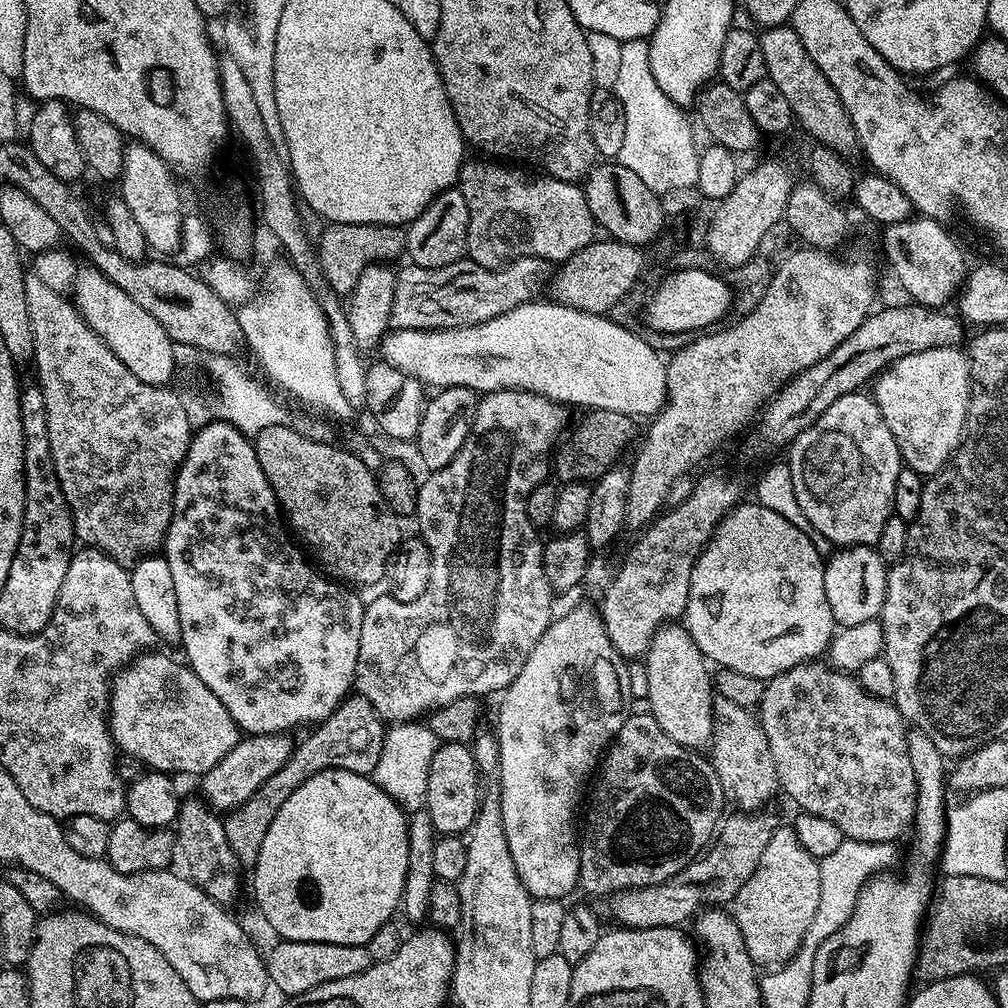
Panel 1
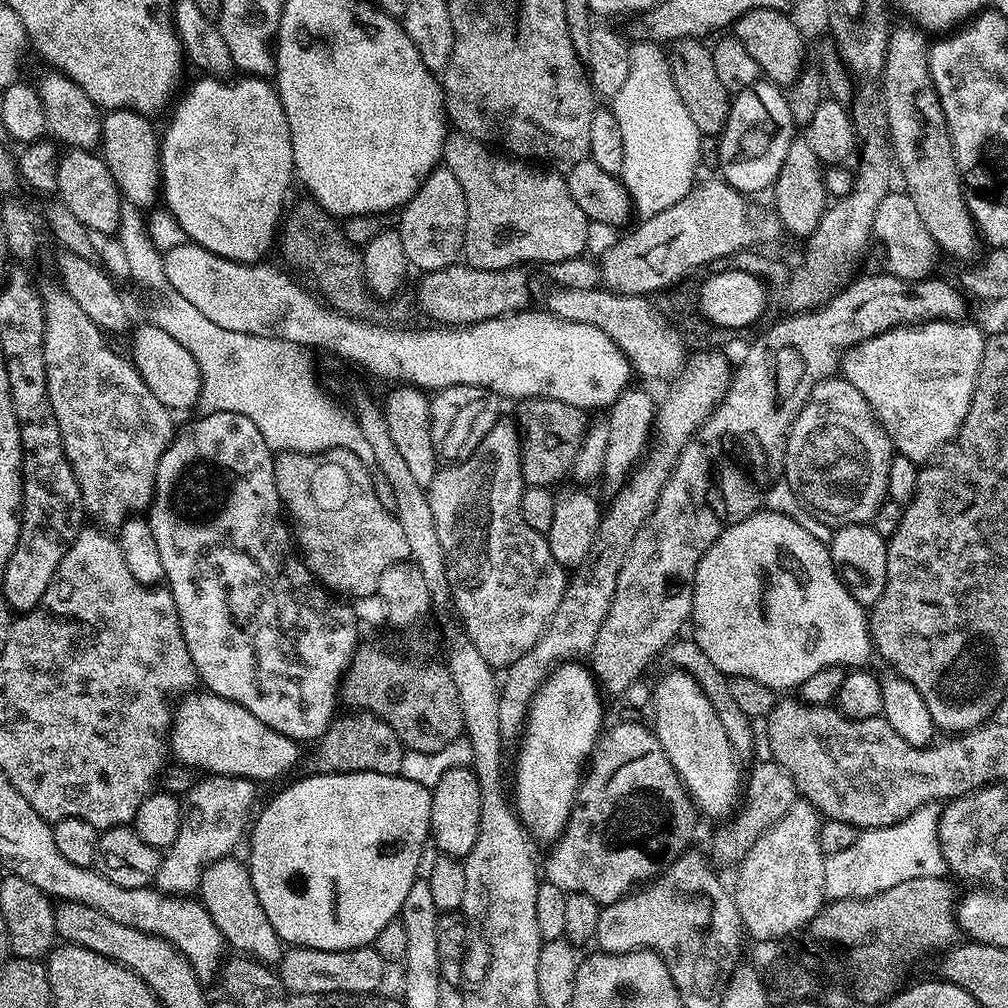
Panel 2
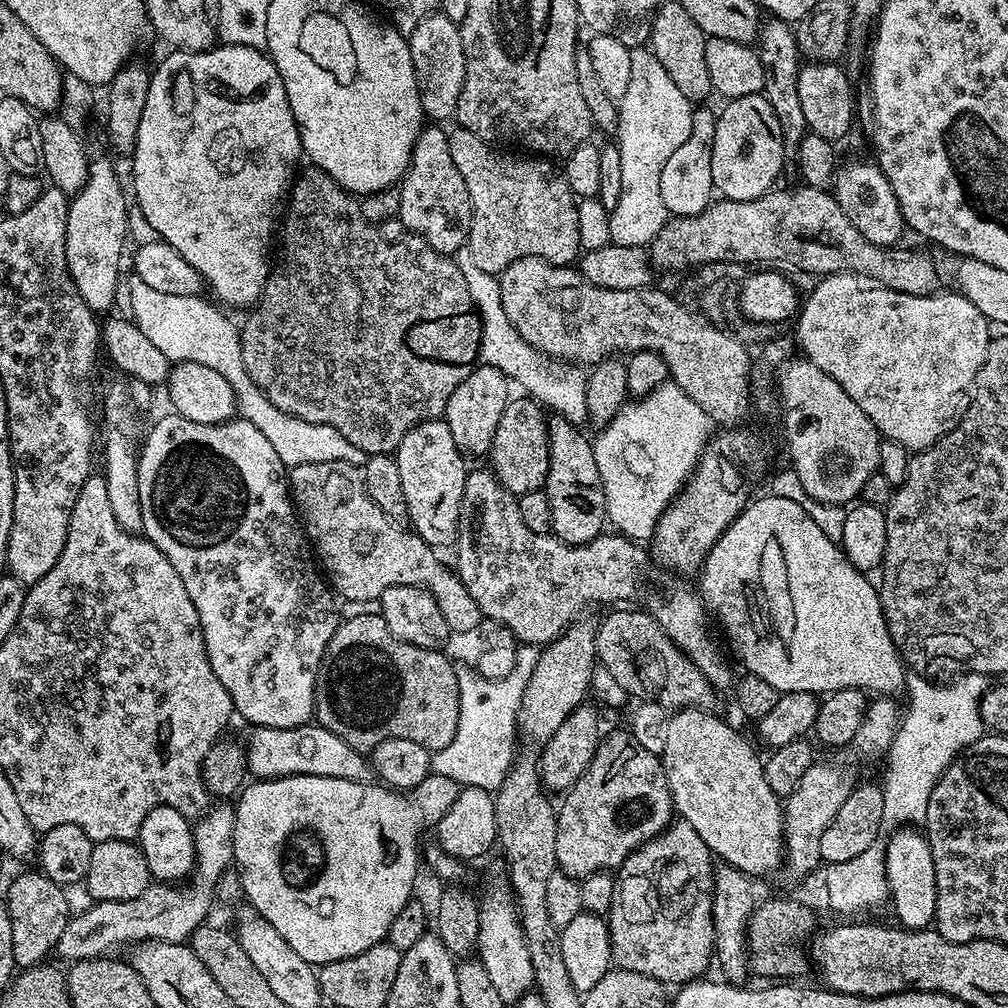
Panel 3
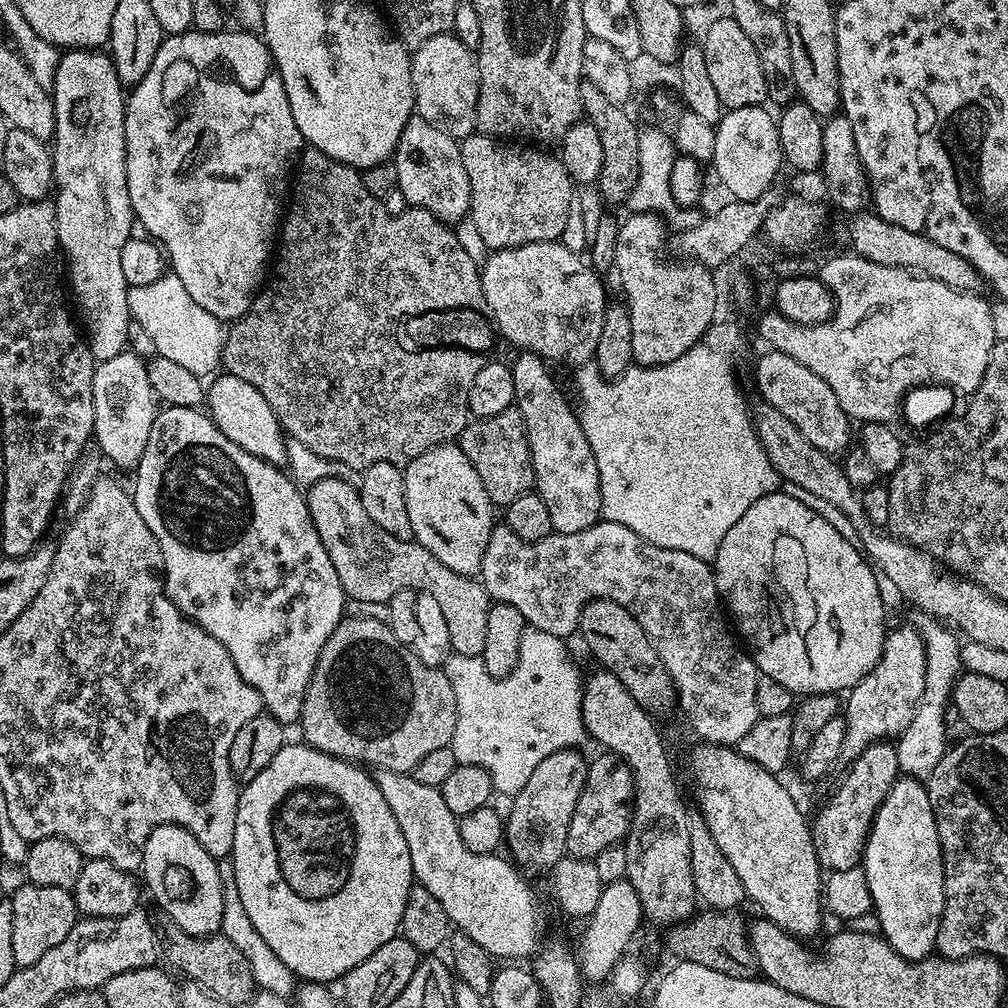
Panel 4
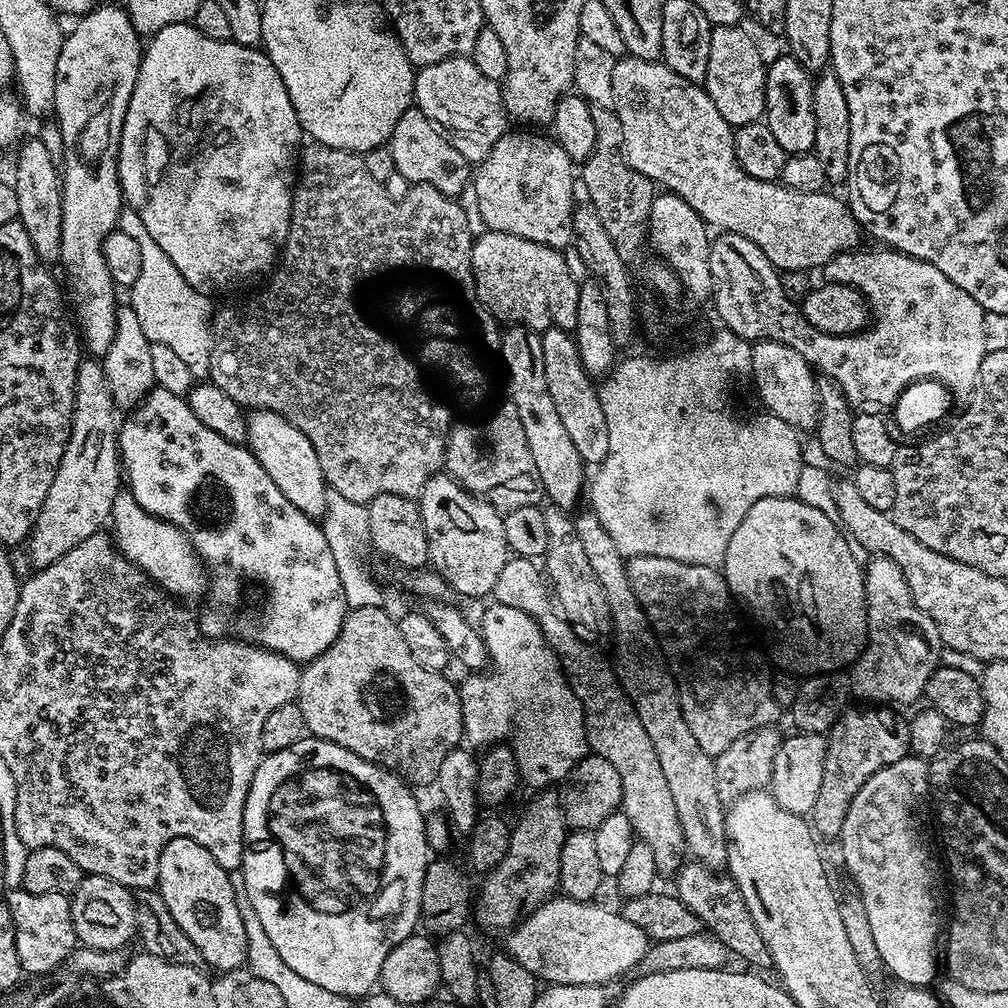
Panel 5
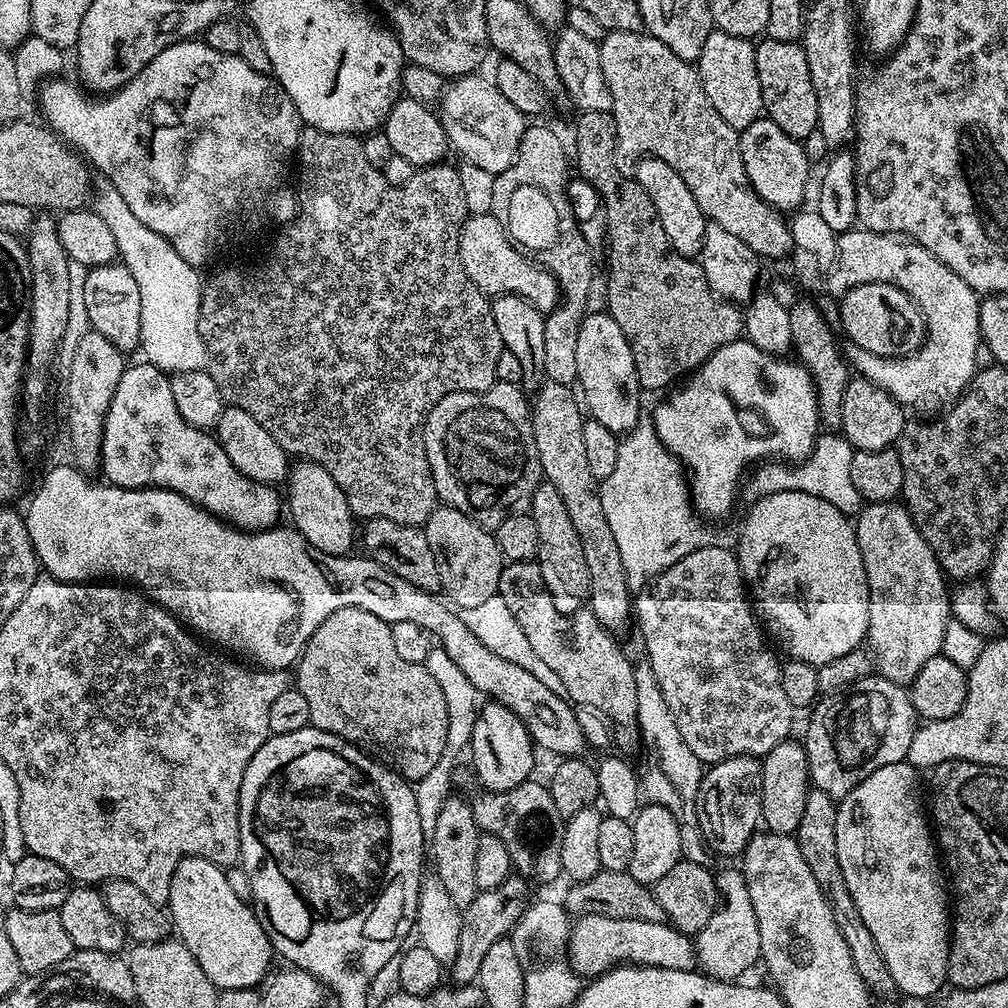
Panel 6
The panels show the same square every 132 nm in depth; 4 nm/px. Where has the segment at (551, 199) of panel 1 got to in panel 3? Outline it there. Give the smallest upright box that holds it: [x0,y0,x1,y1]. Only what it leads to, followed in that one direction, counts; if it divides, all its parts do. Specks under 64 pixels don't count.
[448,126,582,274]

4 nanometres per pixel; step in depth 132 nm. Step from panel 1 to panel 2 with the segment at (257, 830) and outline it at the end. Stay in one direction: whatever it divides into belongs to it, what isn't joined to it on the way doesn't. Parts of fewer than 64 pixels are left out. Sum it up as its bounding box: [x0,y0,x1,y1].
[303,710,406,774]

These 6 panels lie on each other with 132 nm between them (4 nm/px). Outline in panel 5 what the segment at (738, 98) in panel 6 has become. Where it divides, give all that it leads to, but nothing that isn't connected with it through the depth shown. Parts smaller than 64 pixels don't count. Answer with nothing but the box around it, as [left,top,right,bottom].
[703,24,766,129]

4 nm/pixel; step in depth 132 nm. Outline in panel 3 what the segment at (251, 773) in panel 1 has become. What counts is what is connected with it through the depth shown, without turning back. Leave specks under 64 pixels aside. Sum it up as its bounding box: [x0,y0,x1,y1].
[55,802,236,962]

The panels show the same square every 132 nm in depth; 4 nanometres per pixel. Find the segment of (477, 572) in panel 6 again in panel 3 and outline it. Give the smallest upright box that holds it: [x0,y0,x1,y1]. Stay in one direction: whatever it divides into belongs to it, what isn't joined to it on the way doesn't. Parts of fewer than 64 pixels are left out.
[394,418,470,550]

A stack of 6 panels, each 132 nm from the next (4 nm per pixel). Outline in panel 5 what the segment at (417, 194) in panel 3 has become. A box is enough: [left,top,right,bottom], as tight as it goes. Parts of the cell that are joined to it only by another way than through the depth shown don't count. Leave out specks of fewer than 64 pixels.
[387,106,470,198]

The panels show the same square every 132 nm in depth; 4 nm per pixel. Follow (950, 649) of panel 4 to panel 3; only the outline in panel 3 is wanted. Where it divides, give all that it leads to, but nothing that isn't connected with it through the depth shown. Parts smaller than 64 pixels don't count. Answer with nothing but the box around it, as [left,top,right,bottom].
[882,672,990,830]

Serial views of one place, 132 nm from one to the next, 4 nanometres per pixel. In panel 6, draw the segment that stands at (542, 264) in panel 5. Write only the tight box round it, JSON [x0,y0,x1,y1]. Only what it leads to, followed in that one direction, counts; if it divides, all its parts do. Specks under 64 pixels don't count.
[458,215,560,314]

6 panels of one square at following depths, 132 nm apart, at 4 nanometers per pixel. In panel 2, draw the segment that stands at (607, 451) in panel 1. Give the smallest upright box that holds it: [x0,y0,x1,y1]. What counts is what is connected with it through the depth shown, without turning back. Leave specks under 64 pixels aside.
[514,396,590,488]

